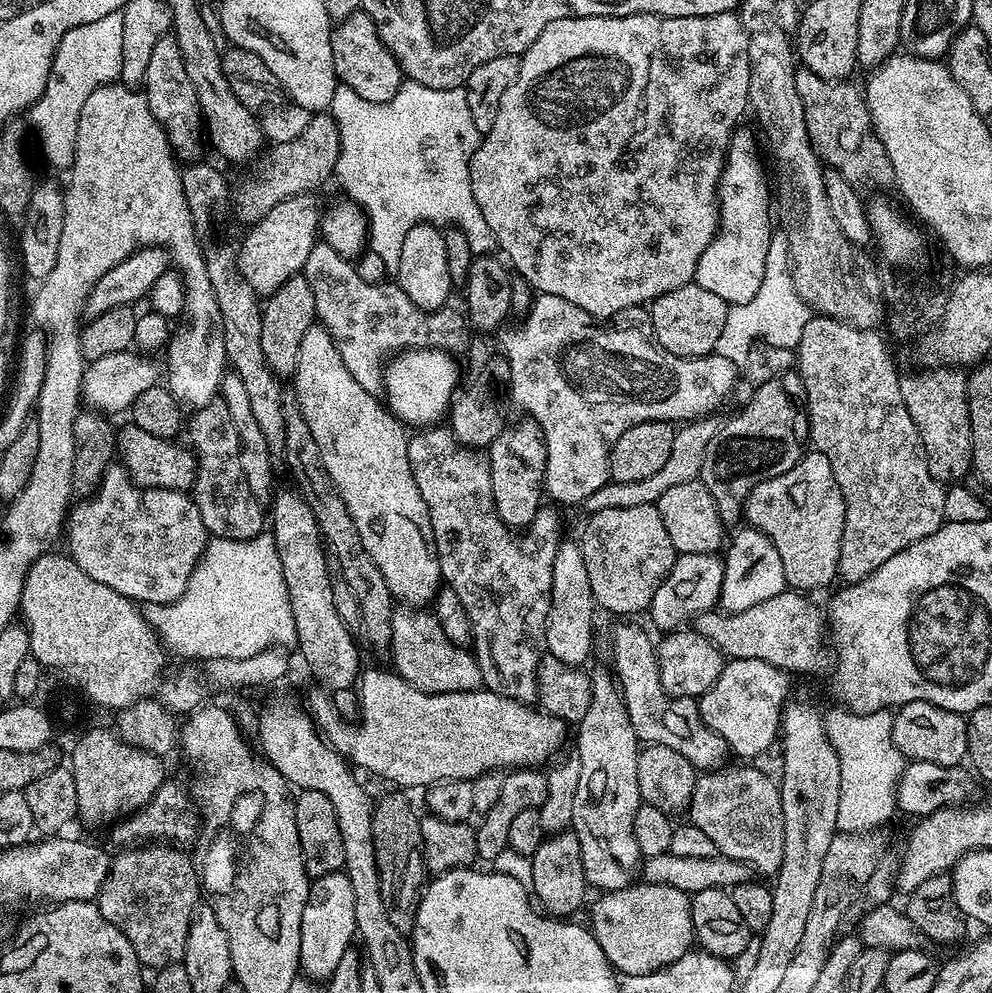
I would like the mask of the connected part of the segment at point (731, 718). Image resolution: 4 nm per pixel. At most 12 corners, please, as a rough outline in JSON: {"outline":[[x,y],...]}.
{"outline":[[725,663],[700,717],[740,756],[777,743],[789,673]]}

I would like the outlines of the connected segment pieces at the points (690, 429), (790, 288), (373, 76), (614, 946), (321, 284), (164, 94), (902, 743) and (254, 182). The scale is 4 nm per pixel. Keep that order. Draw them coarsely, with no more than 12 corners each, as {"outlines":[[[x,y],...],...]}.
{"outlines":[[[714,418],[681,425],[669,459],[642,482],[606,482],[587,513],[655,504],[697,480],[719,428]],[[773,235],[750,302],[729,307],[715,355],[795,349],[809,315],[787,235]],[[363,10],[333,27],[337,81],[390,102],[398,62]],[[638,882],[598,896],[590,931],[624,976],[695,943],[689,893]],[[314,245],[302,275],[354,382],[383,393],[397,354],[468,344],[463,311]],[[175,35],[158,38],[144,84],[173,153],[206,148],[198,94]],[[930,702],[895,709],[894,746],[909,761],[954,768],[968,721]],[[315,113],[299,140],[271,145],[235,189],[252,226],[278,202],[333,179],[340,127]]]}

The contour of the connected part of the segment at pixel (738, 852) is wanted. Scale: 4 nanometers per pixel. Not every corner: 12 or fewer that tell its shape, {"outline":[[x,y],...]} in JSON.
{"outline":[[756,768],[705,771],[687,819],[719,855],[775,877],[780,785]]}

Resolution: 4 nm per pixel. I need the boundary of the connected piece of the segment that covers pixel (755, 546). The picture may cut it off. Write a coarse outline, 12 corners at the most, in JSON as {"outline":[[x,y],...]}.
{"outline":[[756,528],[731,537],[719,607],[745,612],[785,591],[782,558]]}

